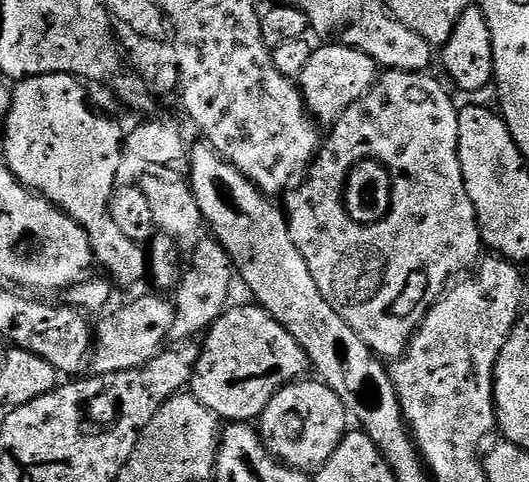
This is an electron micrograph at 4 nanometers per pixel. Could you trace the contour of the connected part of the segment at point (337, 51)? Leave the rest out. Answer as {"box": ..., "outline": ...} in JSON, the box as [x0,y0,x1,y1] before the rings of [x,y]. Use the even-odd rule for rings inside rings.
{"box":[296,43,380,127],"outline":[[[335,43],[321,45],[324,46],[320,48],[317,46],[313,50],[309,62],[296,78],[296,82],[305,108],[313,120],[321,126],[330,127],[335,124],[345,109],[350,107],[351,103],[368,93],[369,87],[379,76],[380,69],[376,61],[370,59],[365,52]]]}

